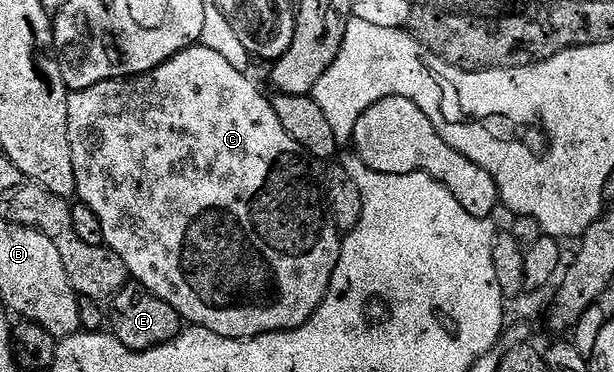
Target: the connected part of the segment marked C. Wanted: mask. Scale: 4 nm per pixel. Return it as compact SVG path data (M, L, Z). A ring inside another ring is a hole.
M196 46L194 48L186 48L184 52L179 52L175 55L172 60L167 60L161 66L157 66L148 72L143 72L139 76L128 76L122 80L97 82L97 86L89 86L80 92L71 92L68 98L68 140L72 146L73 172L76 175L77 196L85 206L89 206L89 210L93 210L93 214L97 214L97 218L101 218L104 245L112 248L121 258L121 262L125 262L128 277L134 283L139 284L145 290L149 290L157 298L169 302L169 306L173 306L173 310L177 310L177 314L182 316L188 325L198 326L205 330L213 330L213 334L221 334L221 338L233 338L234 340L248 340L261 334L287 332L290 328L300 328L314 314L317 306L321 306L321 302L327 296L327 291L331 289L333 270L337 270L337 262L343 249L341 233L336 230L335 223L332 222L327 211L325 197L320 185L316 181L314 184L310 180L311 168L307 165L309 163L308 157L299 144L293 142L293 138L289 138L289 134L285 134L285 126L281 126L281 121L278 120L270 99L266 95L263 97L262 90L249 77L250 75L247 72L242 72L233 66L229 66L229 62L225 62L225 58L221 58L221 54L217 54L215 51L202 46Z

